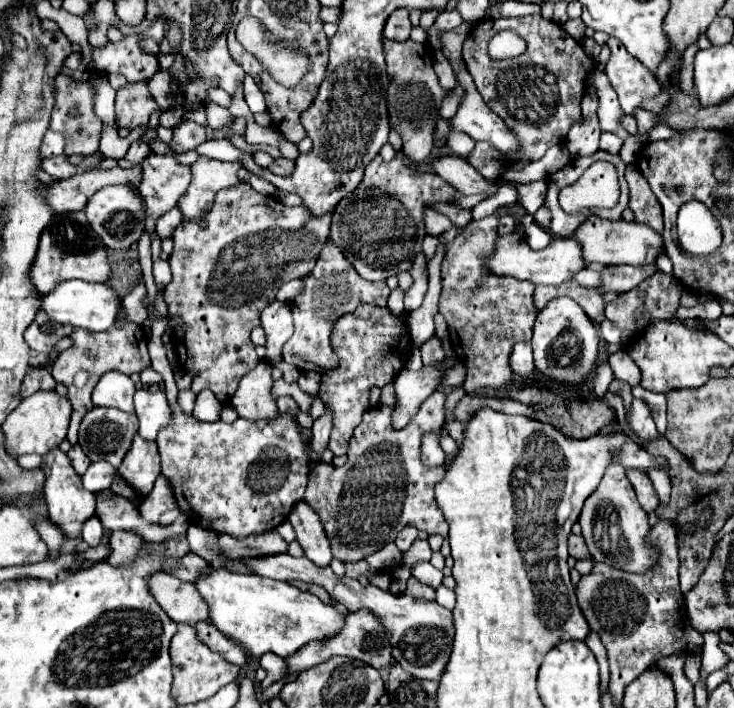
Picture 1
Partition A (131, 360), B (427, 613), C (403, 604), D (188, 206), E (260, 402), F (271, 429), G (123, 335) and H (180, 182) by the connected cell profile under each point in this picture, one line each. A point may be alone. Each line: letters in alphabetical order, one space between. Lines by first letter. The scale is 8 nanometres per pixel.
A G
B C
D
E
F
H

